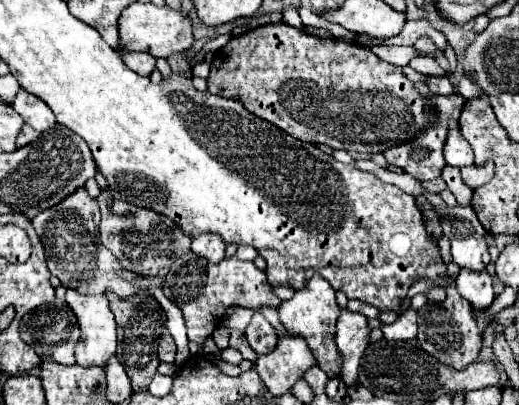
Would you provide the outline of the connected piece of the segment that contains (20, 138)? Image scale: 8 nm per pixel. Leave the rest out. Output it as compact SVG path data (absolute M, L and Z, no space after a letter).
M24 124L24 126L22 126L22 130L20 130L20 134L16 136L16 146L18 146L18 148L22 148L22 146L26 146L26 144L34 142L34 140L36 140L36 136L40 136L40 132L36 132L36 130L32 130L32 126Z

